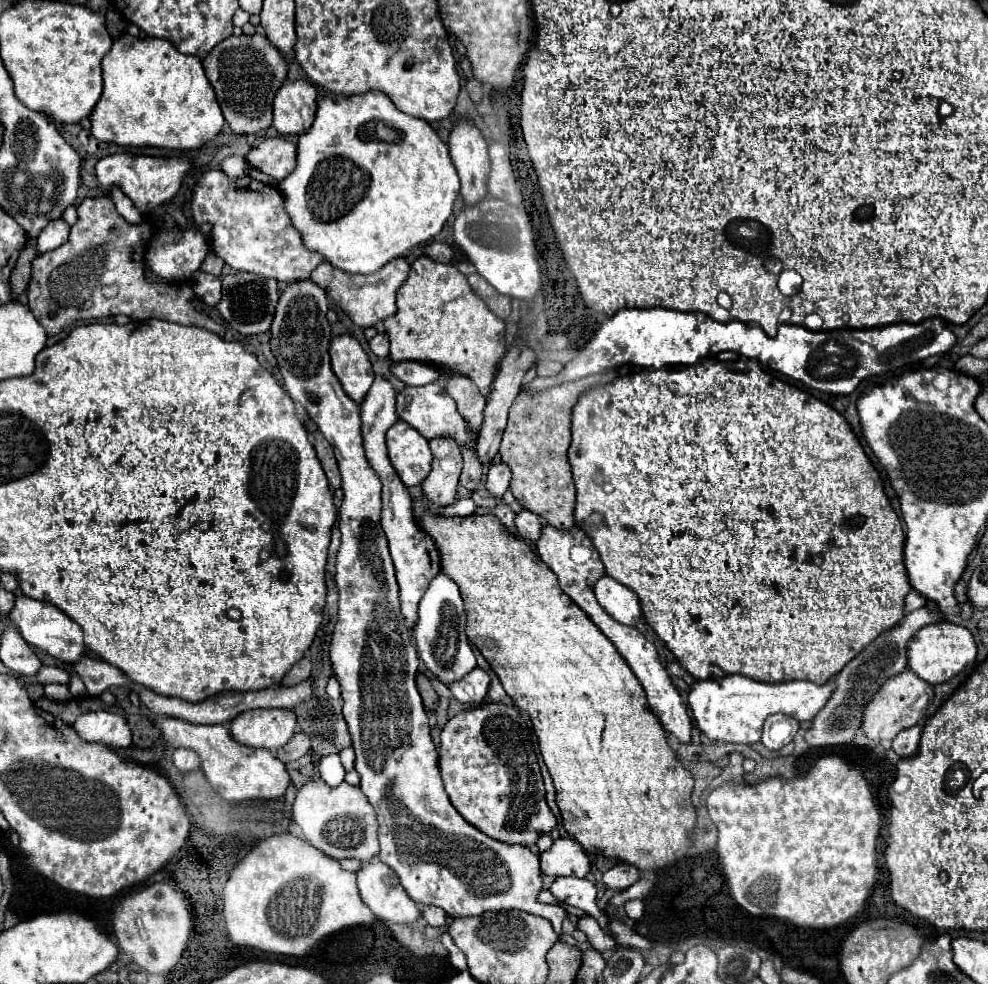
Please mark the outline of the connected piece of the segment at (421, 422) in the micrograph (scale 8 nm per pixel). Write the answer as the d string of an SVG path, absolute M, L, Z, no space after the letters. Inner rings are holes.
M430 383L430 385L422 385L422 387L406 387L396 395L396 413L402 421L406 421L408 425L412 425L418 433L422 433L426 439L432 437L456 437L456 441L474 451L476 447L476 435L470 433L466 421L460 417L460 413L456 411L456 403L454 399L438 385L438 383Z

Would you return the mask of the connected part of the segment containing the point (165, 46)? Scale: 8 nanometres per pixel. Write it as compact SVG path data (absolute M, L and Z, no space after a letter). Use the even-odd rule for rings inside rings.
M122 35L114 41L112 49L102 59L104 91L94 111L90 113L90 133L106 143L116 143L122 147L164 147L164 149L200 149L204 143L212 141L222 125L224 117L210 81L204 75L204 67L198 57L182 55L176 47L158 37L132 37Z

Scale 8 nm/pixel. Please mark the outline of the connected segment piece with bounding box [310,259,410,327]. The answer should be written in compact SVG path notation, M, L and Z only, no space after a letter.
M396 259L394 263L386 263L382 271L376 271L374 275L346 275L346 271L338 271L336 267L330 267L330 263L322 261L312 271L312 281L318 283L328 291L328 295L340 303L340 307L350 315L350 319L360 327L372 327L376 321L382 321L396 313L396 291L408 277L410 265L406 259Z

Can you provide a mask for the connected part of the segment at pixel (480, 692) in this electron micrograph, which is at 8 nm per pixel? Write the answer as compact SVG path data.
M474 667L474 671L470 671L470 675L462 677L458 683L450 683L448 689L454 695L454 699L462 701L462 703L482 703L486 697L490 685L490 677L484 669Z

